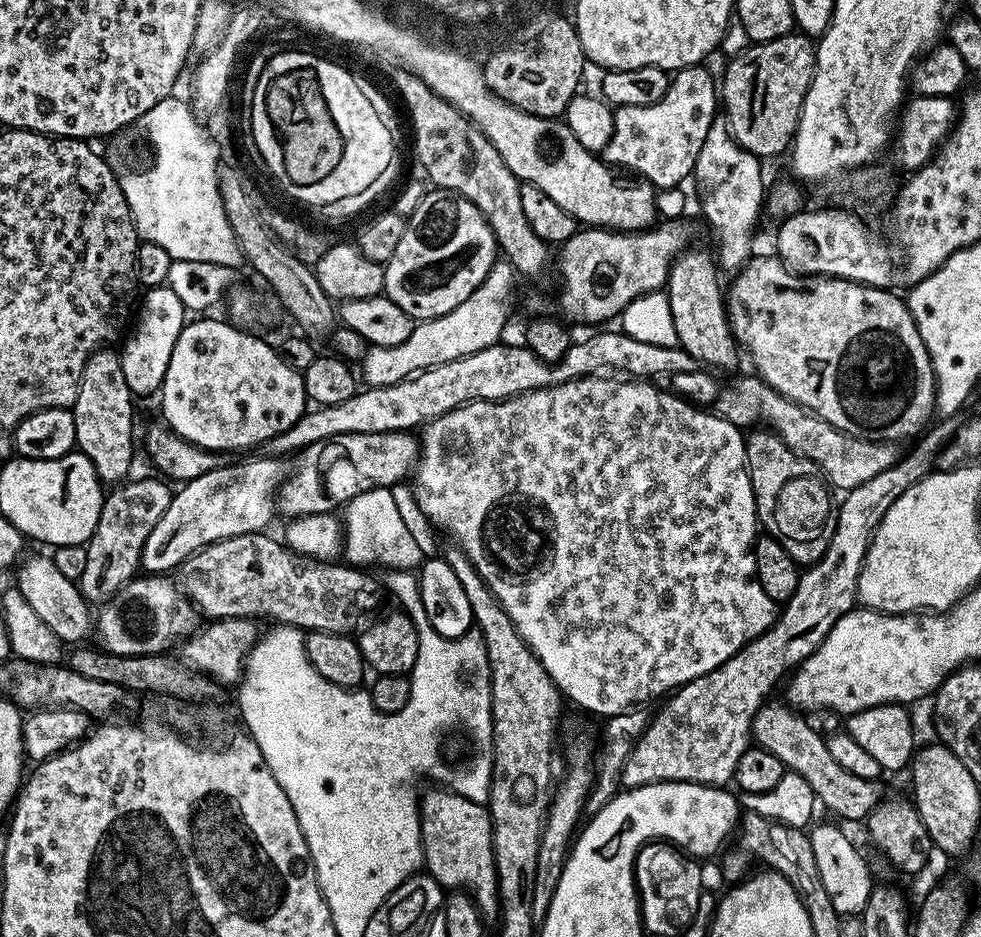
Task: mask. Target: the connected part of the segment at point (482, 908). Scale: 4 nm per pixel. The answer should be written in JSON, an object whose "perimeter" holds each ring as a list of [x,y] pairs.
{"perimeter":[[[432,788],[420,796],[423,867],[441,888],[470,897],[485,921],[495,921],[500,915],[500,891],[492,845],[492,816],[485,805],[444,788]]]}

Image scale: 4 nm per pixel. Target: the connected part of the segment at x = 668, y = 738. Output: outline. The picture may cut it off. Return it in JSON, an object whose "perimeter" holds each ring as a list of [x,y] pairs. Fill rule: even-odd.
{"perimeter":[[[944,418],[939,422],[941,424],[934,425],[935,423],[933,423],[915,441],[917,444],[909,450],[908,454],[897,459],[894,466],[890,466],[890,470],[882,470],[882,474],[874,474],[874,478],[870,478],[870,482],[862,482],[862,486],[847,489],[843,493],[844,501],[841,504],[839,501],[838,507],[835,509],[836,525],[832,531],[830,546],[826,546],[826,554],[822,554],[822,558],[817,564],[807,565],[801,571],[798,590],[794,590],[794,594],[779,609],[772,627],[763,632],[757,640],[751,640],[745,648],[740,648],[738,654],[734,654],[729,660],[722,662],[722,666],[710,670],[710,674],[702,674],[702,678],[694,678],[690,682],[686,682],[663,701],[665,704],[657,710],[656,716],[654,712],[648,725],[644,727],[644,732],[638,738],[626,766],[622,766],[620,783],[625,789],[667,780],[713,786],[728,786],[733,783],[738,758],[742,758],[742,754],[748,749],[752,740],[754,718],[758,714],[758,710],[763,708],[771,697],[768,695],[771,694],[772,687],[780,679],[783,681],[789,675],[790,670],[795,669],[804,661],[805,656],[814,654],[814,650],[818,650],[820,641],[832,629],[834,622],[838,622],[838,618],[842,618],[857,607],[856,591],[858,590],[860,571],[864,565],[864,558],[868,553],[870,542],[874,538],[886,510],[902,494],[906,494],[906,490],[910,490],[910,486],[917,484],[923,476],[932,475],[936,468],[938,454],[944,449],[949,438],[955,436],[961,425],[961,421],[956,418]]]}

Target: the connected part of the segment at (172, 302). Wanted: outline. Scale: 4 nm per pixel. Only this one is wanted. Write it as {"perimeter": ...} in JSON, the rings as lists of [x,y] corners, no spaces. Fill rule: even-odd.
{"perimeter":[[[148,290],[143,293],[144,305],[140,308],[140,321],[123,341],[124,352],[119,353],[130,390],[137,396],[159,393],[166,378],[166,366],[170,366],[170,354],[174,354],[174,342],[186,323],[185,309],[180,307],[178,294],[167,290]]]}

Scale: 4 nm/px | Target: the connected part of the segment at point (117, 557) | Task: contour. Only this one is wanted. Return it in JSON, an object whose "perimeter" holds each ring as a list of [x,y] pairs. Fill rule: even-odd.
{"perimeter":[[[144,476],[141,480],[132,479],[125,479],[105,495],[98,526],[88,539],[86,571],[82,573],[78,583],[80,593],[89,602],[111,600],[127,580],[137,575],[142,546],[146,546],[150,530],[158,526],[158,518],[162,518],[166,506],[170,506],[172,501],[173,489],[168,489],[169,485],[163,479],[155,480],[152,476]]]}

